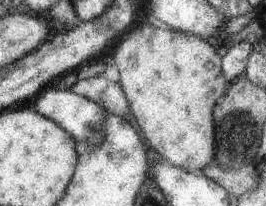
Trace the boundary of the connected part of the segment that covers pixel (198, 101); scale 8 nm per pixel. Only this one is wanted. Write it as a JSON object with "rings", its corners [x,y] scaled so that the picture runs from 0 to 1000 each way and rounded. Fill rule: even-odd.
{"rings":[[[560,107],[477,150],[414,282],[447,340],[447,417],[571,748],[714,835],[801,796],[801,539],[853,437],[816,238],[748,175],[598,136]]]}

